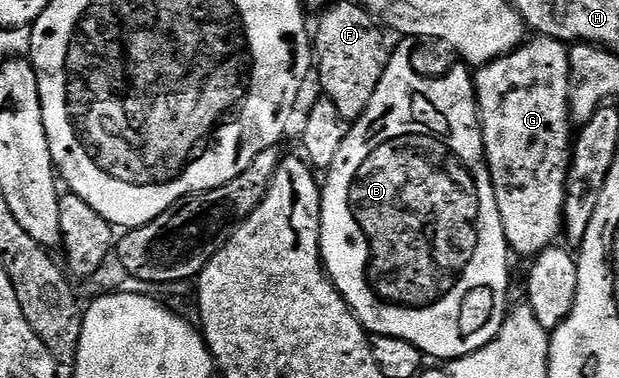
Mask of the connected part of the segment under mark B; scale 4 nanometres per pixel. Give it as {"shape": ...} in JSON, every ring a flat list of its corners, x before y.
{"shape":[[406,38,400,39,399,45,394,45,393,51,387,57,387,69,381,78,381,82,377,82,377,94,373,94,373,98,369,102,369,106,365,110,365,114,361,114,361,118,354,121,347,129,347,137,345,142,341,142,341,150,337,150,337,158,333,158,333,166,326,169,324,179,321,184,321,242,319,249,323,255,323,270,327,273,328,279,331,280,333,286,341,294,341,298,345,300,351,307,351,313,359,319,361,326,371,336,388,336,389,338,401,338,405,342,409,342,413,346,417,346,417,350,422,352,424,357,433,359,435,362,450,362,473,354,477,350,481,350,481,346,485,346,489,342,493,342,493,338,497,338,497,334,503,328,503,323,507,321,509,311,509,303,507,304,507,290,511,282,511,264,507,261,509,257,509,249,507,239,505,238,505,230,501,226,501,214,497,210,497,198,493,194,493,182,491,175,487,169,487,161,483,155,483,131,479,125,479,107,475,101,475,82,473,79,472,69,468,66,453,66,451,76,447,76,447,80,439,79,439,84,423,84,423,80,419,80,419,76,415,76,415,72,411,72,411,64,407,64,407,52,411,52,411,43]]}

